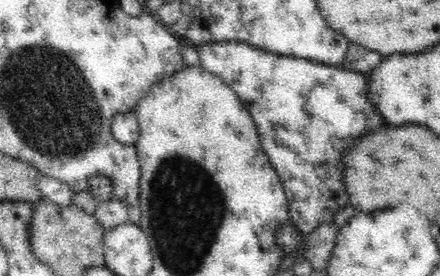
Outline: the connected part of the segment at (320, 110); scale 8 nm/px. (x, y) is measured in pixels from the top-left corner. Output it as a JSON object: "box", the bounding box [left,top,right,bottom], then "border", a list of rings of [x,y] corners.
{"box":[195,41,389,236],"border":[[[238,41],[211,42],[195,47],[199,66],[219,76],[242,101],[256,123],[261,147],[280,175],[282,186],[289,196],[293,224],[307,236],[322,222],[332,222],[340,206],[350,206],[349,192],[344,185],[344,156],[353,148],[353,142],[366,133],[389,126],[380,115],[370,95],[370,78],[364,72],[344,70],[329,63],[312,62],[303,58],[285,57],[267,53]]]}

